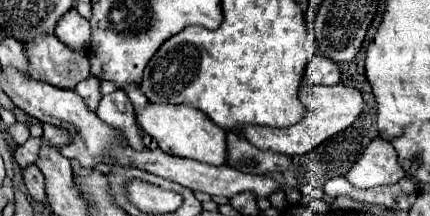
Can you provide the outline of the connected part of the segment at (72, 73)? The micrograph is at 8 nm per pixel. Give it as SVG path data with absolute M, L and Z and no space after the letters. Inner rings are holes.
M42 34L32 42L26 42L24 54L30 62L30 76L56 88L74 90L80 80L90 76L86 52L68 48L56 38L56 34Z

